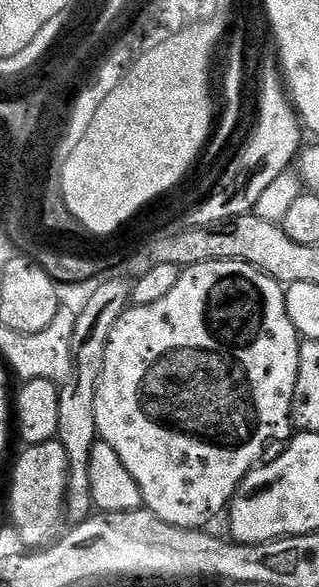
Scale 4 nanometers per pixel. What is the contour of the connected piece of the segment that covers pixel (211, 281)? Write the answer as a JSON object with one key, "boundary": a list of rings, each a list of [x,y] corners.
{"boundary":[[[244,261],[197,263],[180,272],[177,283],[173,291],[169,291],[169,295],[157,299],[157,303],[132,304],[121,315],[121,319],[117,319],[109,335],[105,363],[97,383],[95,427],[101,440],[117,453],[129,475],[136,480],[142,504],[153,515],[157,515],[157,519],[165,519],[165,523],[173,523],[182,529],[198,529],[206,526],[206,521],[214,513],[219,513],[222,509],[224,512],[230,506],[231,498],[239,488],[239,484],[260,464],[259,456],[266,451],[271,437],[283,443],[292,436],[291,404],[295,398],[295,384],[299,374],[300,344],[299,333],[293,327],[289,311],[285,307],[284,286],[269,275],[265,275],[257,266]]]}

